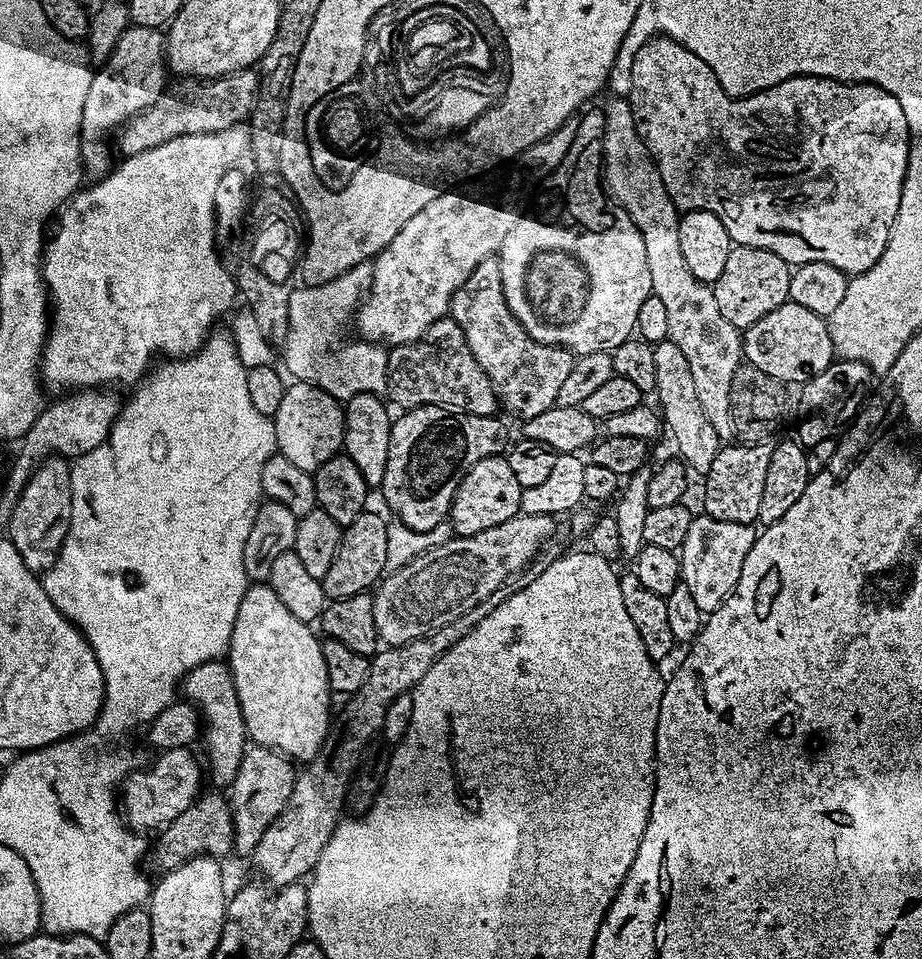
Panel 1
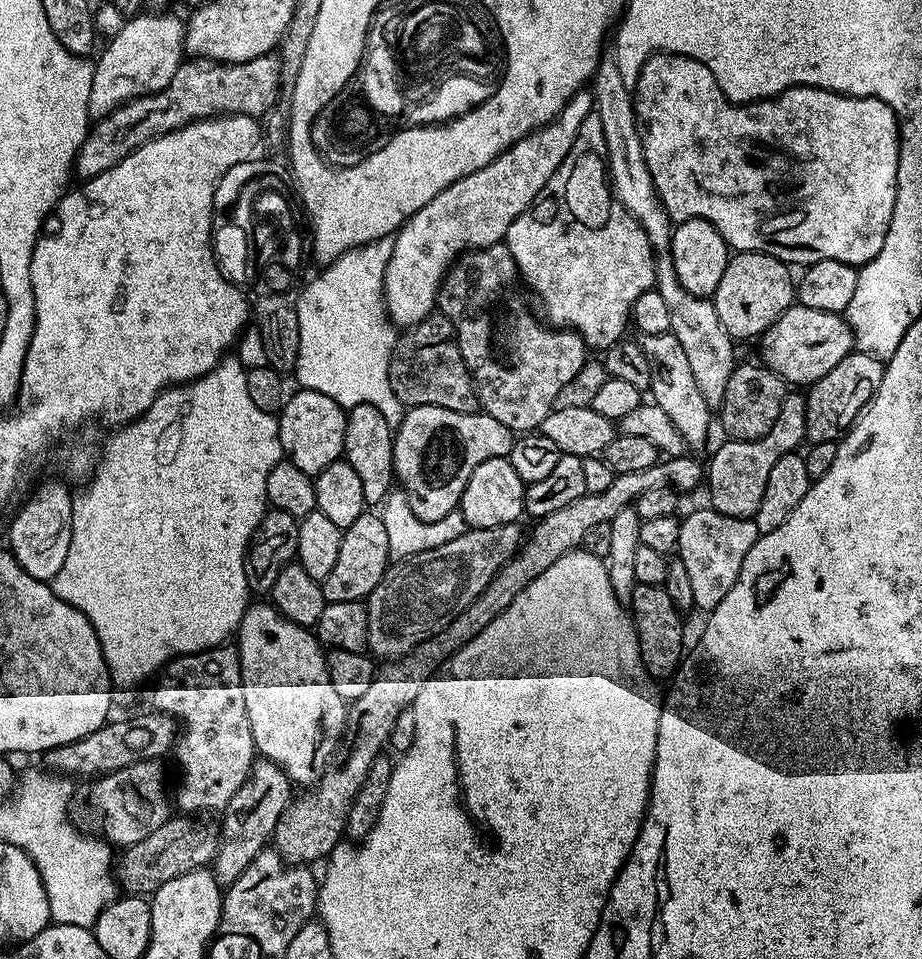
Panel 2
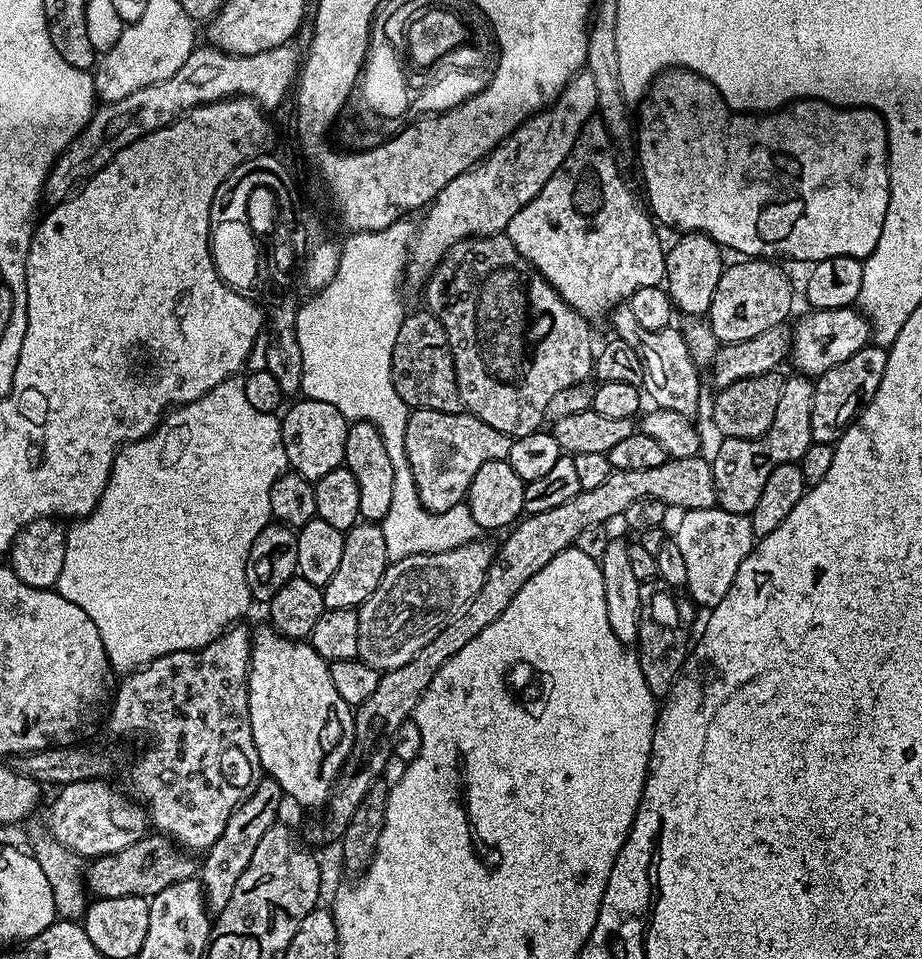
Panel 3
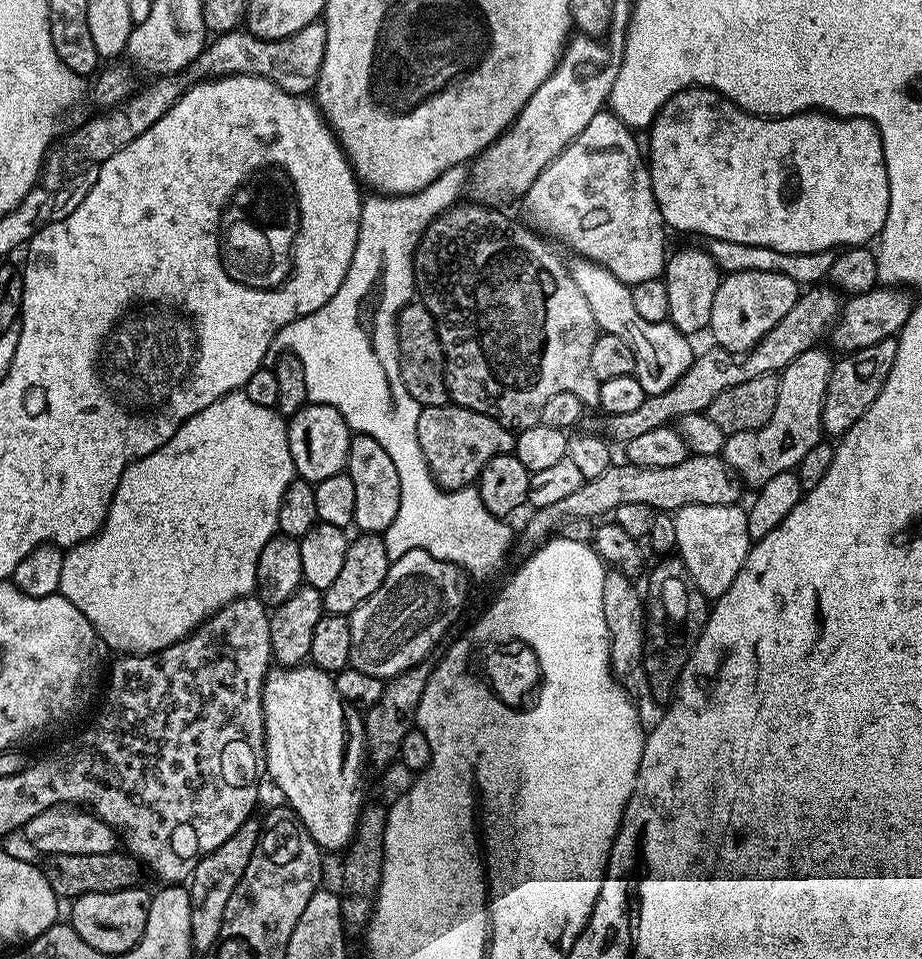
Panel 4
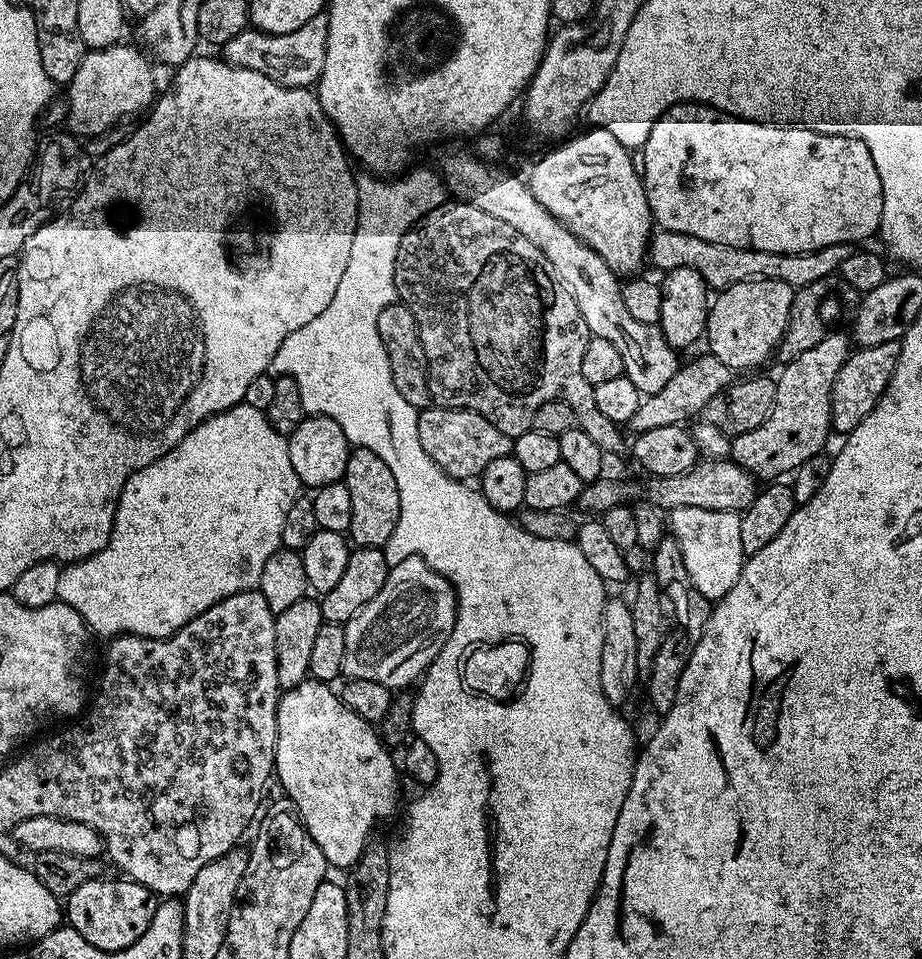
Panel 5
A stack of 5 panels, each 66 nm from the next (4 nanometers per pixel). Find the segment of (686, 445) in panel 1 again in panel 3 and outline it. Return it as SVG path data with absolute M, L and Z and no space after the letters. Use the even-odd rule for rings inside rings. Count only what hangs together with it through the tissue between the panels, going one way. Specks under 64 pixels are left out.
M617 306L610 313L612 328L617 337L625 340L638 354L644 363L643 391L653 401L655 407L674 410L686 417L700 404L700 372L694 362L690 350L684 341L684 333L679 327L669 326L662 330L646 330L646 326L638 326L634 314L627 306Z

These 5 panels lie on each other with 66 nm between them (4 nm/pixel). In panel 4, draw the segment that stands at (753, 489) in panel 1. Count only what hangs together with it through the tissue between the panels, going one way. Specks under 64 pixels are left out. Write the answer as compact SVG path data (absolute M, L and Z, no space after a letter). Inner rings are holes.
M814 346L804 351L779 375L778 402L771 405L764 425L754 431L737 431L725 437L721 457L735 477L746 486L759 488L775 474L793 471L806 452L821 443L824 436L821 404L834 362L818 349Z

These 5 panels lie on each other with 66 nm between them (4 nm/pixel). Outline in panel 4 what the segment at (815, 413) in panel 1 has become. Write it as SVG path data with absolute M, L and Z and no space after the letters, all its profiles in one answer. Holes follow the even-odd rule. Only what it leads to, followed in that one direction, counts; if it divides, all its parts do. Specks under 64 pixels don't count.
M895 339L883 340L869 348L863 348L857 352L841 355L833 363L832 373L829 374L828 385L825 390L825 398L821 404L821 426L823 435L842 438L866 414L870 402L878 398L886 378L890 374L890 366L894 366L894 358L898 354L898 346Z

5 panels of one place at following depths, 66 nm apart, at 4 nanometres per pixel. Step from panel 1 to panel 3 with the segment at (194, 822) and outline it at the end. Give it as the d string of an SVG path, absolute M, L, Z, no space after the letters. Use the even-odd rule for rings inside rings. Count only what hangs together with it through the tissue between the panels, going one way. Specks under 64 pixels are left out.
M149 834L124 850L95 857L84 870L87 891L97 899L142 897L151 899L175 882L193 879L198 872L198 862L182 851L168 837Z

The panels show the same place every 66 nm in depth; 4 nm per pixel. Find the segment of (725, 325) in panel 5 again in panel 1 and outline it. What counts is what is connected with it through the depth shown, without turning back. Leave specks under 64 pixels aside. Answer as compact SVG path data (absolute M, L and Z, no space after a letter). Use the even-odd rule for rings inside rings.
M737 244L726 258L726 267L718 274L716 283L711 285L714 302L718 302L718 311L730 326L741 330L754 326L758 318L766 318L770 310L789 303L790 278L792 268L778 254L754 246Z

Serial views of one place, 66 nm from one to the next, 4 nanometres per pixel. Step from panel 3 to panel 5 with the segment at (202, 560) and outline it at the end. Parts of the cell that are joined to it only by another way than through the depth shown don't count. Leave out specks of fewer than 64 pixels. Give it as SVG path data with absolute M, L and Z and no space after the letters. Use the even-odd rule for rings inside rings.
M241 402L218 415L210 416L201 422L199 428L190 430L190 434L186 434L186 438L178 442L178 446L174 446L169 452L162 454L162 458L138 470L128 479L116 507L112 536L108 539L108 545L98 550L98 554L69 563L61 571L58 578L59 603L69 604L87 622L89 629L95 635L97 632L98 635L104 636L103 638L125 635L145 636L150 640L165 640L168 636L173 636L182 626L186 626L186 622L210 610L210 606L239 592L253 591L259 585L262 578L262 566L266 566L266 558L270 558L270 554L279 552L282 547L280 520L286 522L290 506L299 499L301 490L300 479L297 478L294 466L291 465L288 439L274 430L265 411Z

